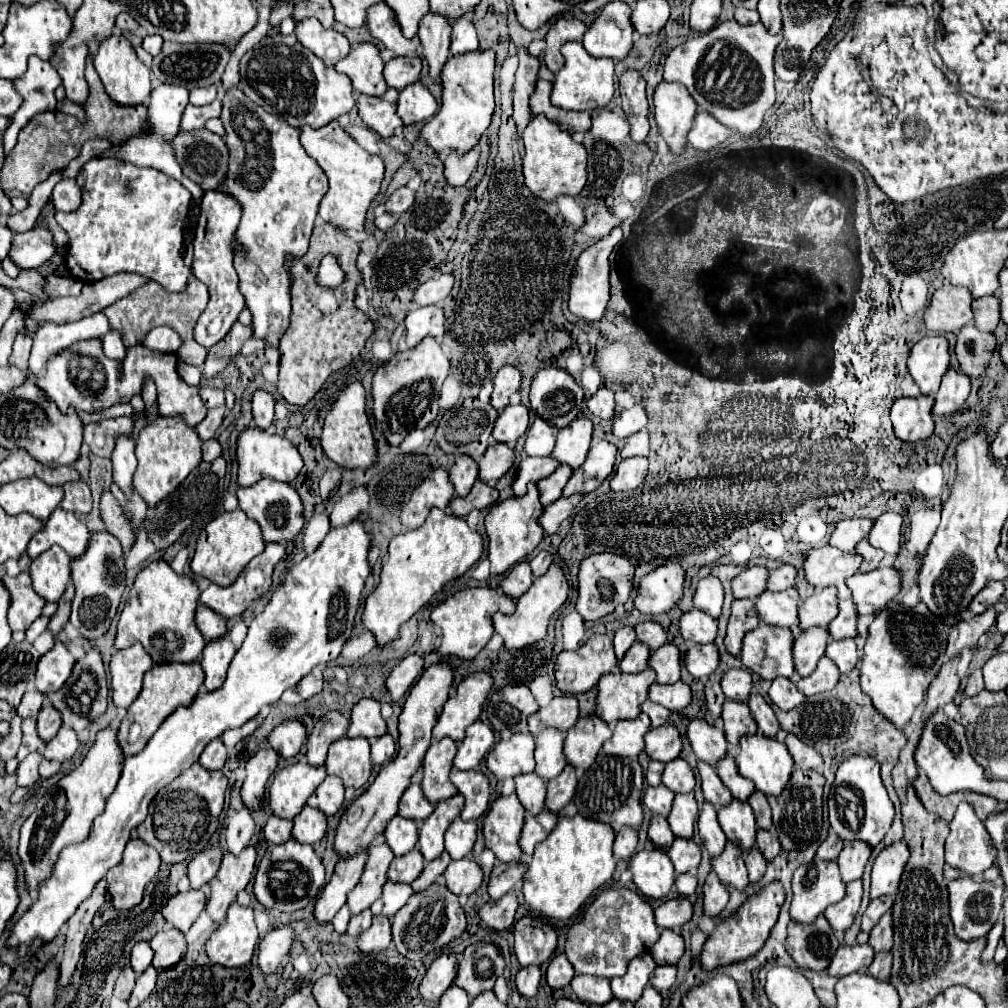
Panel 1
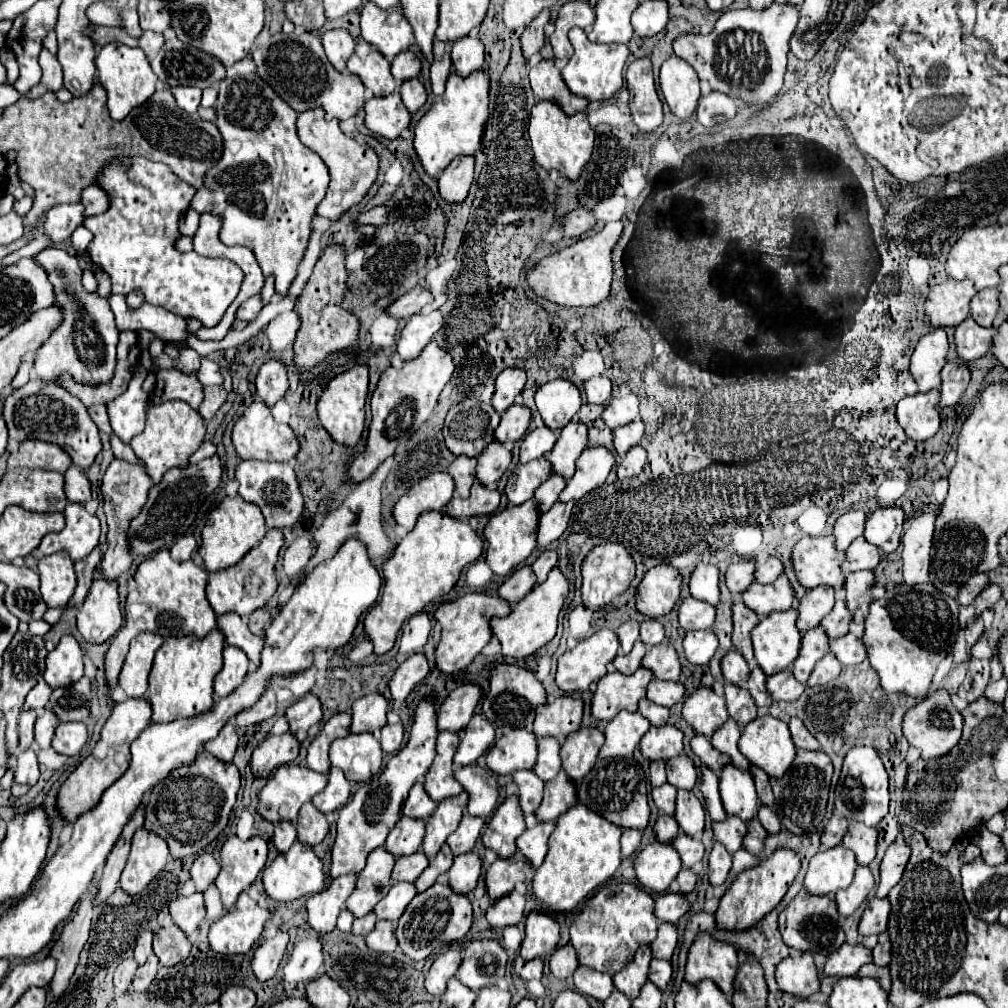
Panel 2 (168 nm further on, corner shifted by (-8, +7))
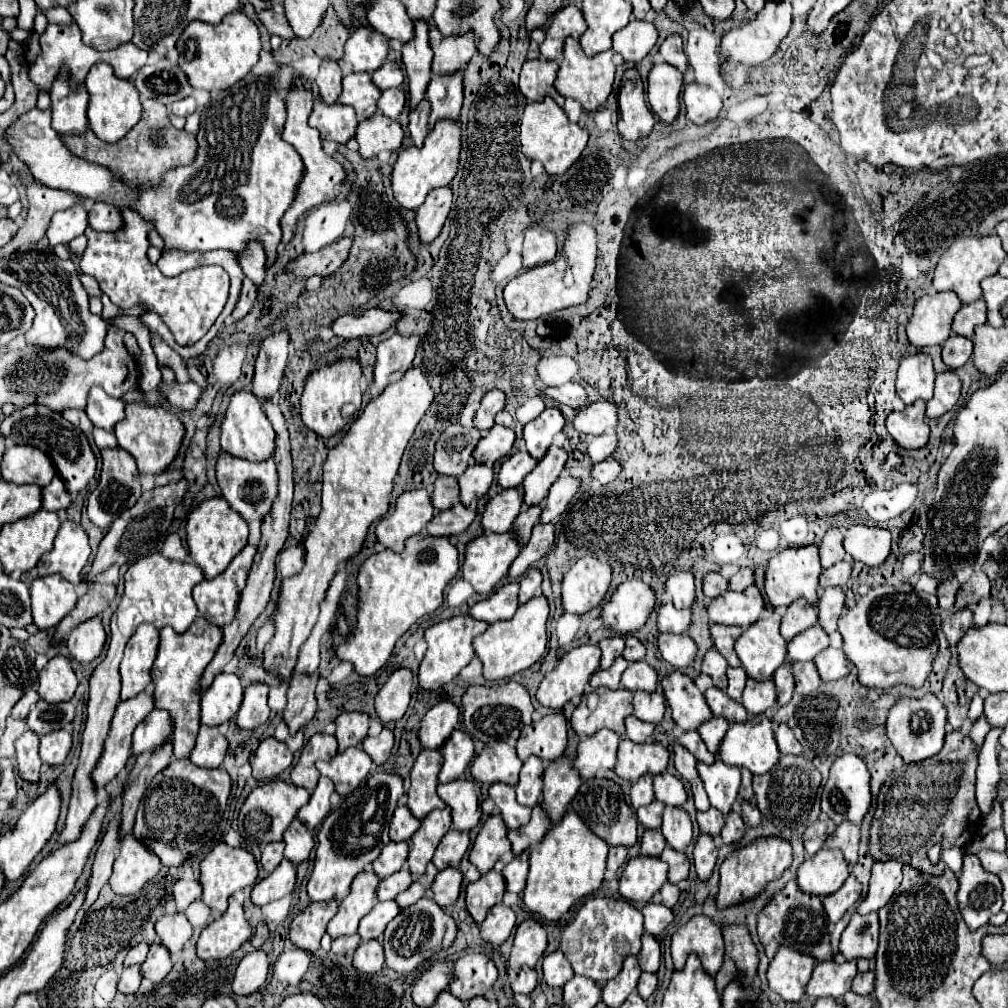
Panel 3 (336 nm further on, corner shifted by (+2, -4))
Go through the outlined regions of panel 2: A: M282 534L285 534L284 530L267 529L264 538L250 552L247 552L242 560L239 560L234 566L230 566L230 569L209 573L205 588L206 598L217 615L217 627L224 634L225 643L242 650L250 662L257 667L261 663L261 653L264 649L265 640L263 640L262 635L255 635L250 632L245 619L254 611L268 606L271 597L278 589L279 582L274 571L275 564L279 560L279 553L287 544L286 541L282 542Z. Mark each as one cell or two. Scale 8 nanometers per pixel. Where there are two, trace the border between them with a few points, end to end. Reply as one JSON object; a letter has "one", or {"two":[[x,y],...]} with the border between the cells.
{"A":{"two":[[217,616],[228,612],[235,612],[245,618]]}}

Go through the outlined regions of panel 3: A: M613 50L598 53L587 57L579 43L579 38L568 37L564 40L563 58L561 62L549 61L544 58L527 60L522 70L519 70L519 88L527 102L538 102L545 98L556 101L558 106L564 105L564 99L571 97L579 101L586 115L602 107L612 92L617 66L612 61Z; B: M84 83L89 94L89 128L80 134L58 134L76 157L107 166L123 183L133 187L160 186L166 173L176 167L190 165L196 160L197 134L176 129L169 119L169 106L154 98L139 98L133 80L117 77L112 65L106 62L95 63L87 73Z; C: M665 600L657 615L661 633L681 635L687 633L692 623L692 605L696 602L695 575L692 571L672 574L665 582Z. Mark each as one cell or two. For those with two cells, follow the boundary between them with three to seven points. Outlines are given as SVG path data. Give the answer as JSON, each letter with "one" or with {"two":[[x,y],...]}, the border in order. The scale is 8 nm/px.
{"A":{"two":[[559,62],[553,85],[565,97]]},"B":{"two":[[142,99],[139,119],[115,142],[102,140],[89,127]]},"C":{"two":[[669,599],[676,608],[688,608],[691,610]]}}

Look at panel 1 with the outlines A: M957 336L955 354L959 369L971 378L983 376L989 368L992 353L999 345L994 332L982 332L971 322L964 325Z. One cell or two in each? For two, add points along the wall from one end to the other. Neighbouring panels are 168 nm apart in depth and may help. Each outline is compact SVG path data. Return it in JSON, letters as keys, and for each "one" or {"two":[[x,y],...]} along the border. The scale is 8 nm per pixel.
{"A":"one"}

